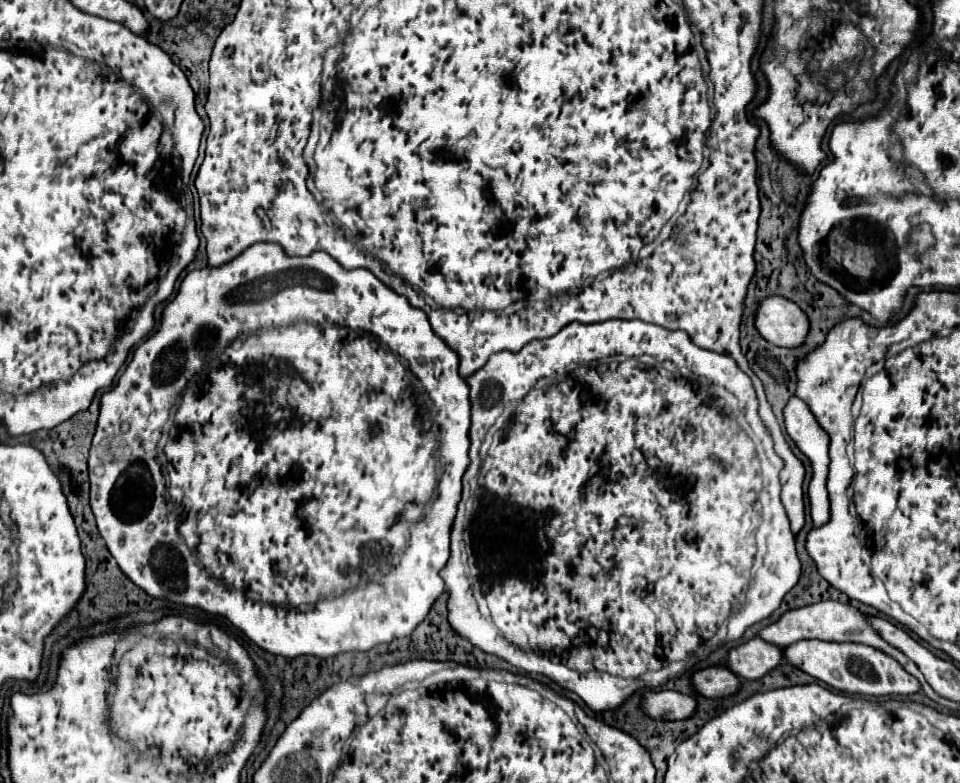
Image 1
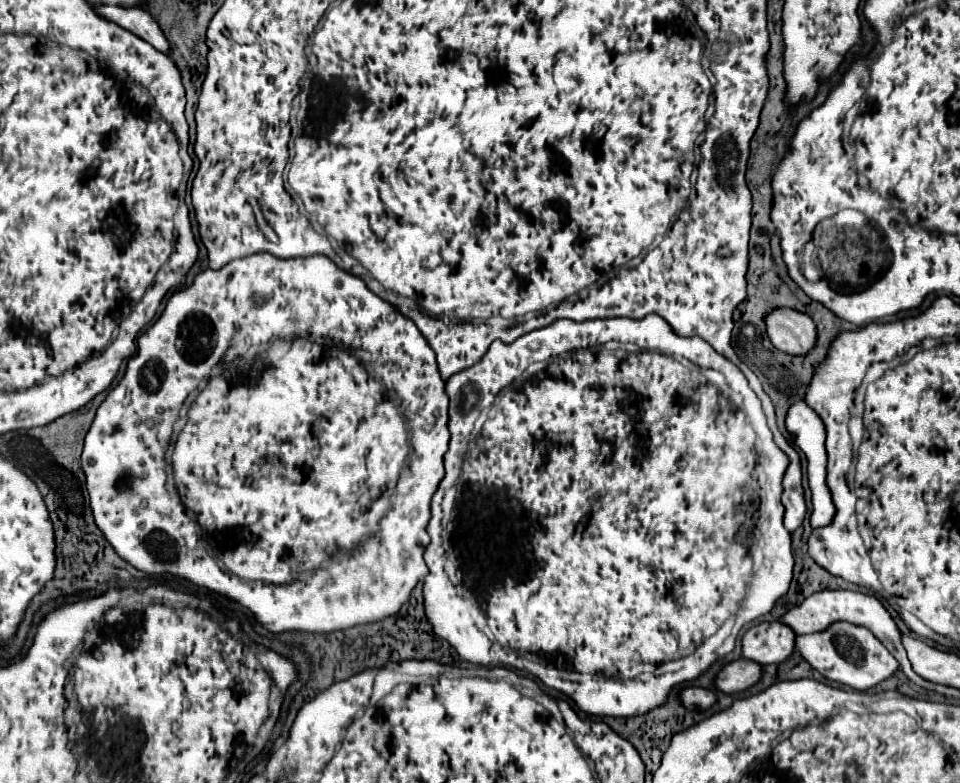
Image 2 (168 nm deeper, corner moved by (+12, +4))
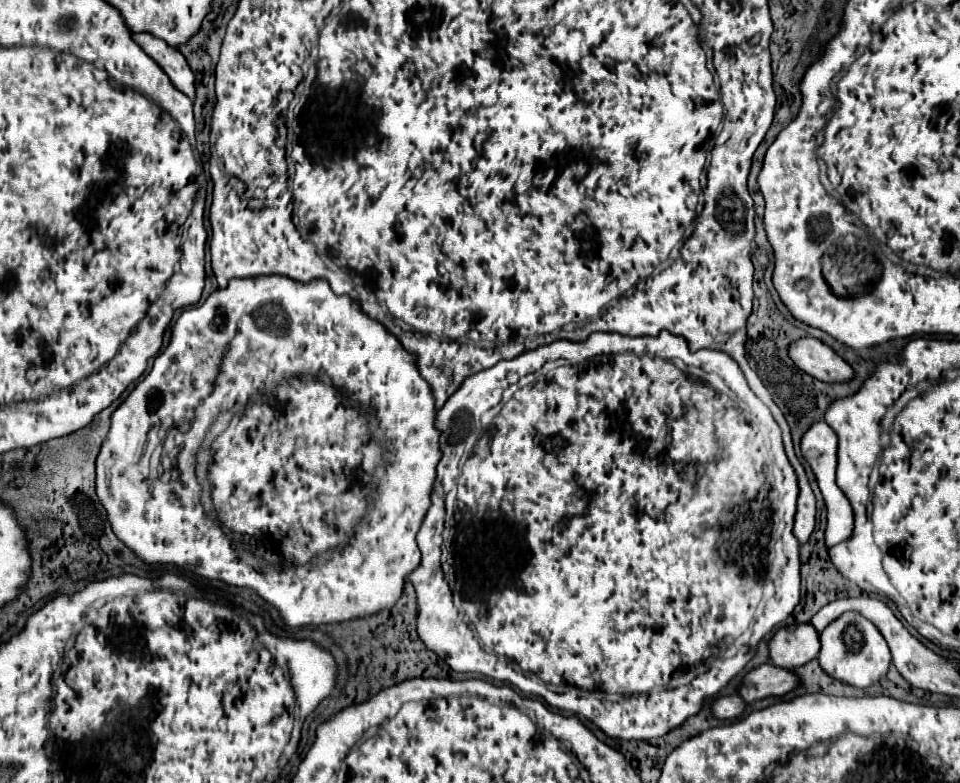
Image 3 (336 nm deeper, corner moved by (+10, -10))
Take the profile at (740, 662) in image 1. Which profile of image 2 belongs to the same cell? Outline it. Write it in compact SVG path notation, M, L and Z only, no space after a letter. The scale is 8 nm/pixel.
M773 621L769 627L767 623L759 623L743 637L743 657L757 661L759 665L781 663L793 653L793 649L795 631L781 621Z

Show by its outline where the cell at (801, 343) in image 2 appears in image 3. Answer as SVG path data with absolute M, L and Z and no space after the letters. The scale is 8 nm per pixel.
M803 337L791 343L787 349L791 361L807 375L819 381L845 381L853 377L853 369L831 347L815 337Z

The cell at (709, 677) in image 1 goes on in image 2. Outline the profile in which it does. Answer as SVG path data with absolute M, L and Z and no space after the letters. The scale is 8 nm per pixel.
M737 659L719 671L715 685L723 693L737 693L755 685L761 679L761 675L763 675L763 667L759 663Z

